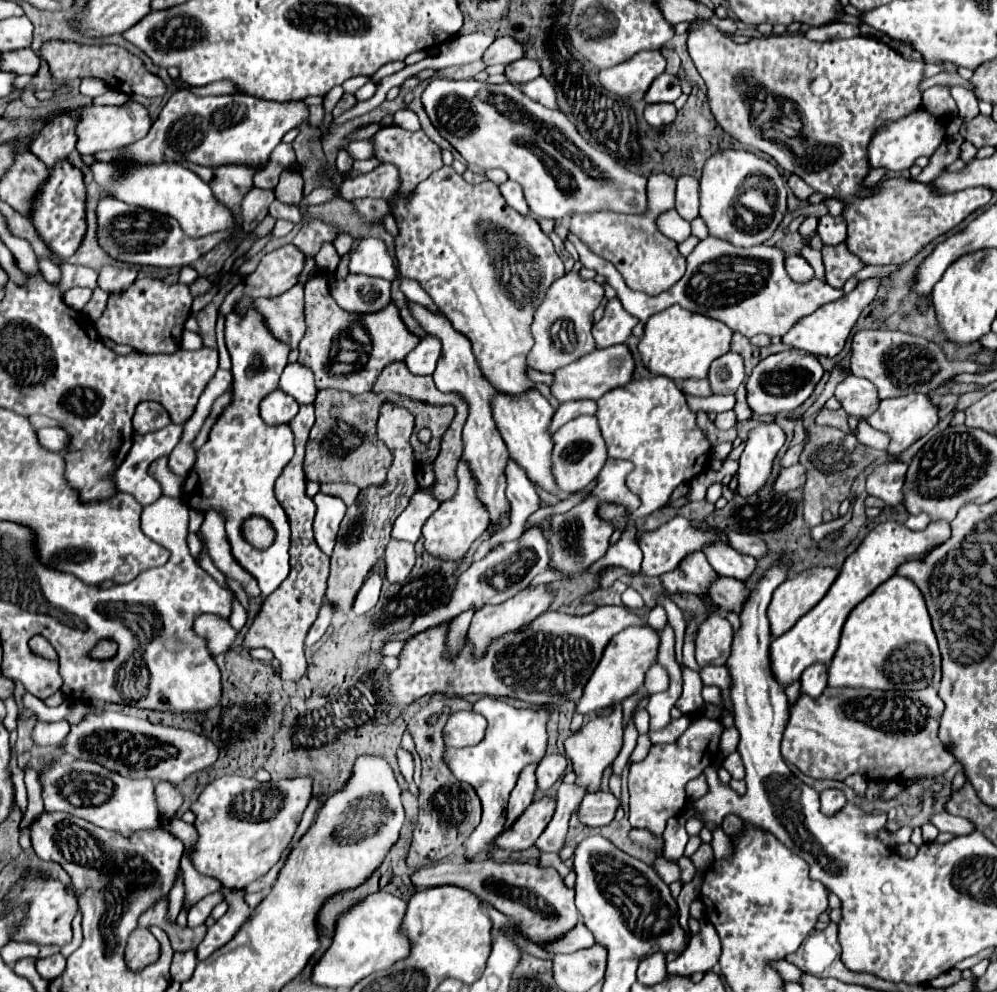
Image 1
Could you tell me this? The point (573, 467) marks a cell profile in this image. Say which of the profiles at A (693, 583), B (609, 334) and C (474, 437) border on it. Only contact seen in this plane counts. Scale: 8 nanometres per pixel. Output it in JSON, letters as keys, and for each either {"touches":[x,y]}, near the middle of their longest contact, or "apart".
{"A":"apart","B":"apart","C":"apart"}

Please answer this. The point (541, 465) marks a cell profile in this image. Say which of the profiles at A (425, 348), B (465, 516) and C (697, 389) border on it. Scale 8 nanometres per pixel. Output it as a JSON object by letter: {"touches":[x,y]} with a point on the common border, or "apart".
{"A":"apart","B":"apart","C":"apart"}

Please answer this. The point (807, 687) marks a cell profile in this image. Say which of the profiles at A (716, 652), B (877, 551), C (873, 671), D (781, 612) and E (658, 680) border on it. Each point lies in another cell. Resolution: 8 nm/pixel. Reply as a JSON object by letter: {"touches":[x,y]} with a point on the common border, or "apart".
{"A":"apart","B":{"touches":[810,666]},"C":{"touches":[826,675]},"D":"apart","E":"apart"}

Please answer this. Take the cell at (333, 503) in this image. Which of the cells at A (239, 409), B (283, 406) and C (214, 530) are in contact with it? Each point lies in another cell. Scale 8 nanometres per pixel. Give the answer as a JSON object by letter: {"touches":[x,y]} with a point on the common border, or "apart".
{"A":"apart","B":"apart","C":"apart"}

